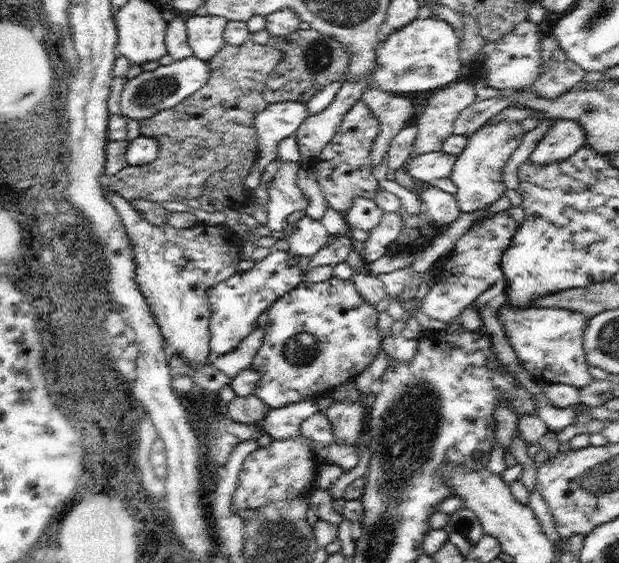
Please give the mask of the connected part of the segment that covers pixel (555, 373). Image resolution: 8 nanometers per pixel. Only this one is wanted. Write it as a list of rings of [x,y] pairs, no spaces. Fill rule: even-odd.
[[[504,303],[498,309],[498,319],[504,327],[506,339],[512,345],[512,349],[518,355],[520,365],[534,375],[534,379],[540,379],[544,383],[564,383],[574,387],[584,387],[592,381],[588,375],[588,361],[582,345],[584,329],[586,329],[586,315],[564,311],[564,309],[538,309],[534,305],[528,305],[526,309],[512,307]]]

